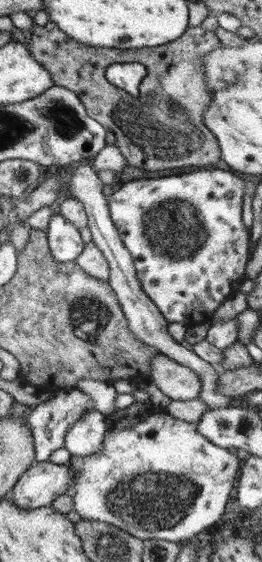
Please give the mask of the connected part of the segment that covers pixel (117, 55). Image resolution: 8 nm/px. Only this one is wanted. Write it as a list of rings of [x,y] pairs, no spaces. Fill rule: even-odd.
[[[47,22],[43,27],[33,28],[29,44],[30,54],[49,72],[55,85],[66,87],[77,94],[89,117],[96,119],[106,132],[106,143],[117,147],[127,164],[139,169],[161,171],[173,167],[200,169],[202,166],[216,164],[221,160],[219,143],[215,135],[205,127],[203,114],[214,100],[213,90],[206,84],[206,73],[202,66],[202,57],[220,45],[213,31],[207,31],[199,25],[188,27],[185,33],[175,41],[152,48],[117,51],[107,47],[93,47],[71,39],[56,23]],[[113,63],[142,63],[147,68],[147,75],[140,83],[137,95],[111,84],[105,78],[105,69]]]

